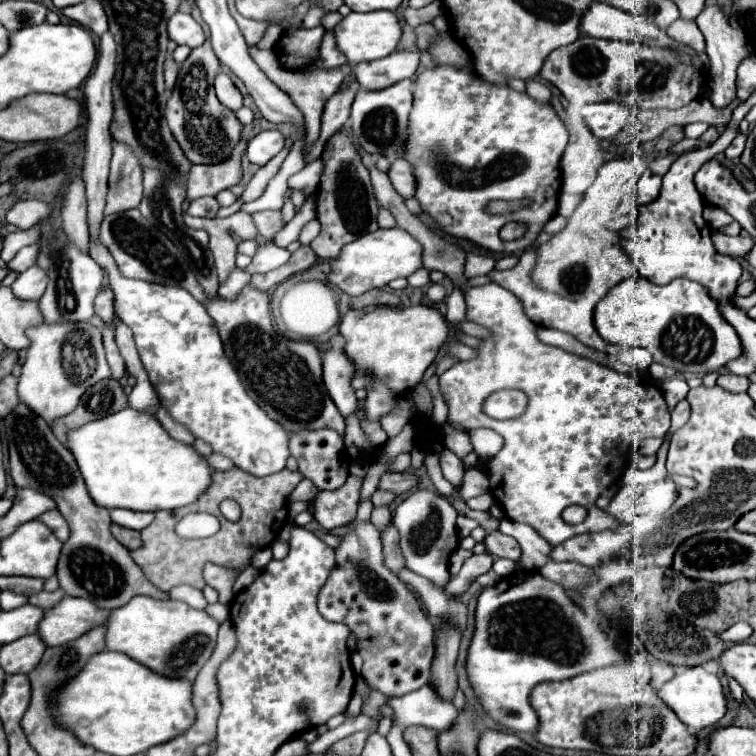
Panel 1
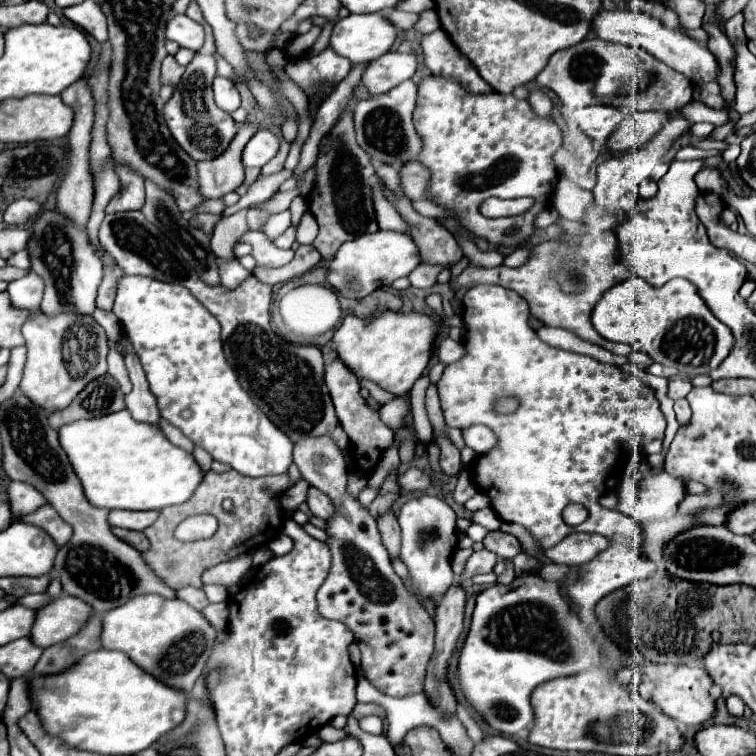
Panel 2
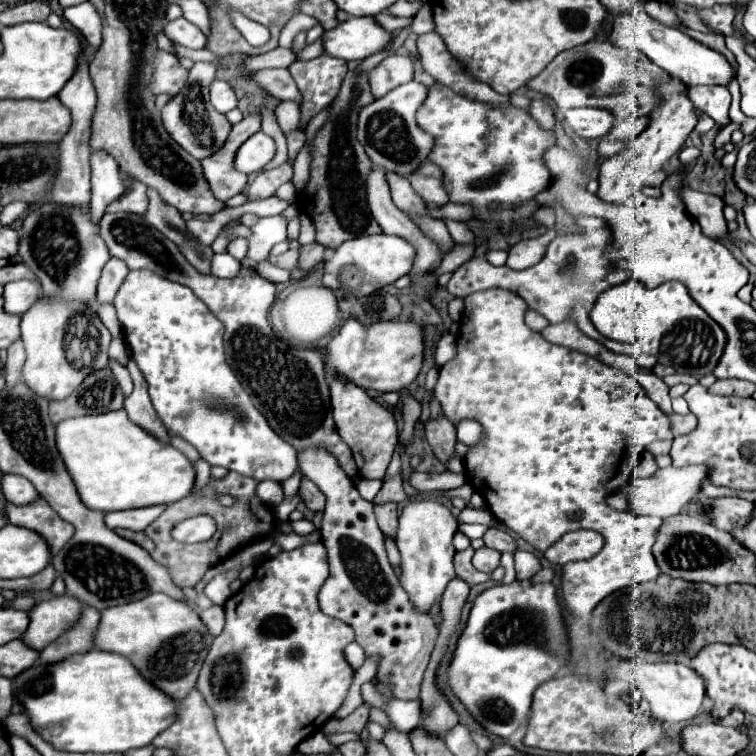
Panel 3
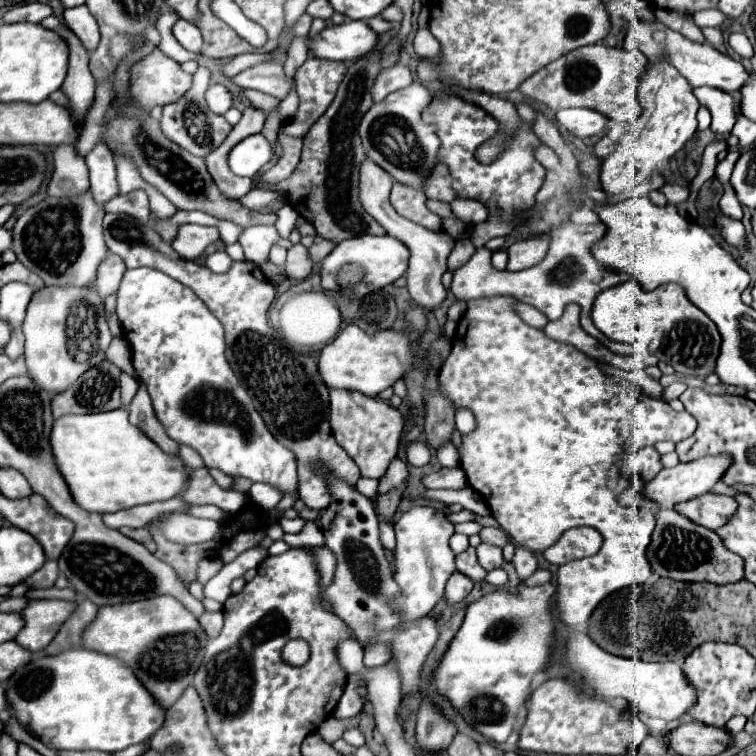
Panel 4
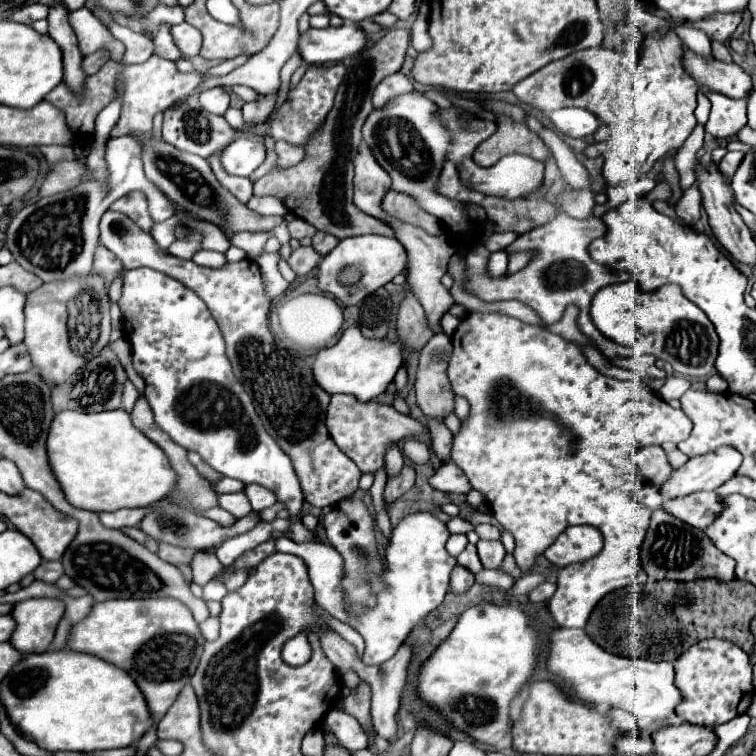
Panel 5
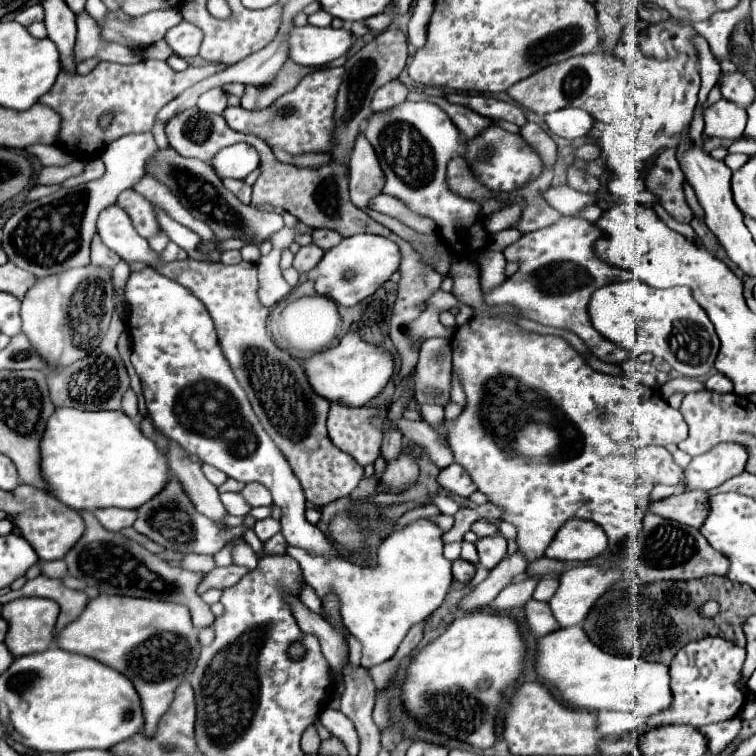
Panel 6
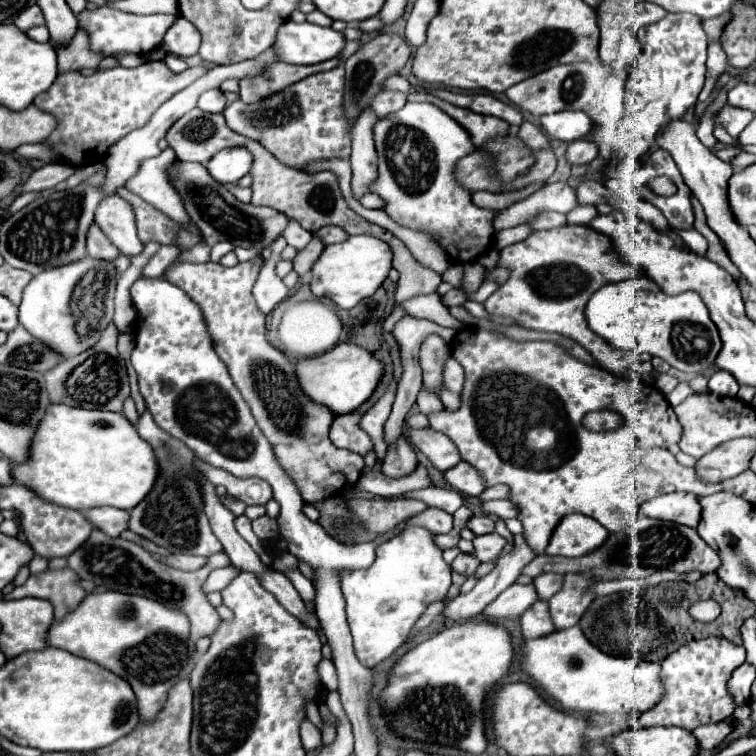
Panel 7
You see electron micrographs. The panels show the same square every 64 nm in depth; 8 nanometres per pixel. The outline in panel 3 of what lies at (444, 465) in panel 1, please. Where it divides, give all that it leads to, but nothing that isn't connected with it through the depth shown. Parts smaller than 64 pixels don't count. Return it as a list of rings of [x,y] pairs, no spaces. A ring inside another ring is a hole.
[[[448,418],[428,420],[426,422],[426,440],[430,442],[436,458],[442,464],[448,464],[448,460],[456,454],[456,428]]]

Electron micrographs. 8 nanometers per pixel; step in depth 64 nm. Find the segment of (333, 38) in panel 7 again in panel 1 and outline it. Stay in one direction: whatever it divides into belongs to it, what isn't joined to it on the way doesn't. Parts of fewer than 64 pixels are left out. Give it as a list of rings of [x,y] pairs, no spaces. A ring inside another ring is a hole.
[[[376,10],[376,12],[366,12],[366,14],[350,12],[334,28],[334,34],[336,34],[338,48],[346,54],[348,62],[352,66],[356,66],[358,62],[378,60],[378,58],[384,58],[384,56],[392,54],[396,50],[400,38],[402,38],[402,26],[400,26],[398,14],[396,12],[390,12],[390,10]]]

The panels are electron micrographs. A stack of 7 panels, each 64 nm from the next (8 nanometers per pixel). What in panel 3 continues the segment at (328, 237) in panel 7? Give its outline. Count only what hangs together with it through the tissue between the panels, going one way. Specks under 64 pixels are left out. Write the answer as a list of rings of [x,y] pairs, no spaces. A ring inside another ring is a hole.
[[[310,244],[310,246],[300,246],[300,258],[298,258],[298,268],[304,272],[310,272],[314,266],[318,266],[326,256],[326,248],[320,244]]]

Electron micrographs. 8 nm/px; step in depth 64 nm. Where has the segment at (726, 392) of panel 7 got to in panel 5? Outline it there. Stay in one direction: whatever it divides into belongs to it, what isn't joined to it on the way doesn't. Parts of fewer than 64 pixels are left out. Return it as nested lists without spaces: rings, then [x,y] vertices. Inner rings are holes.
[[[712,374],[706,380],[706,388],[712,390],[712,392],[724,392],[724,390],[728,390],[728,384],[726,384],[726,380],[720,374]]]

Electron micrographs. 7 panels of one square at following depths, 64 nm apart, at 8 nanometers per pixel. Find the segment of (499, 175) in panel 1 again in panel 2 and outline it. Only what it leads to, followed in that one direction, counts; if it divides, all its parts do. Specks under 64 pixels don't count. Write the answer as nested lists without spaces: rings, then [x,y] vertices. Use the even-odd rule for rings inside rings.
[[[426,76],[418,84],[418,100],[412,118],[424,144],[416,160],[432,172],[428,198],[444,210],[450,210],[450,218],[464,230],[490,244],[510,248],[524,246],[536,230],[536,216],[552,206],[552,192],[558,184],[552,156],[562,146],[562,136],[558,140],[560,126],[552,116],[536,116],[532,106],[514,94],[472,94],[458,80]],[[490,196],[530,196],[534,198],[534,206],[518,216],[486,218],[480,214],[480,204]],[[510,228],[516,228],[516,234],[508,236],[506,230]]]

